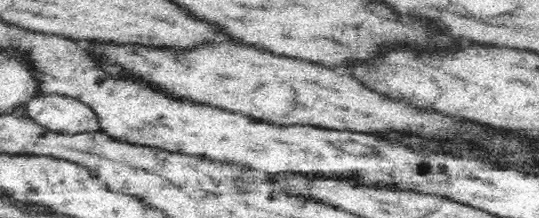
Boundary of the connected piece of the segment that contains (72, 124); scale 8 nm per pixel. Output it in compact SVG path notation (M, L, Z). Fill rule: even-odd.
M38 94L24 105L24 109L25 115L34 123L56 133L77 134L102 131L97 113L88 104L68 95Z

